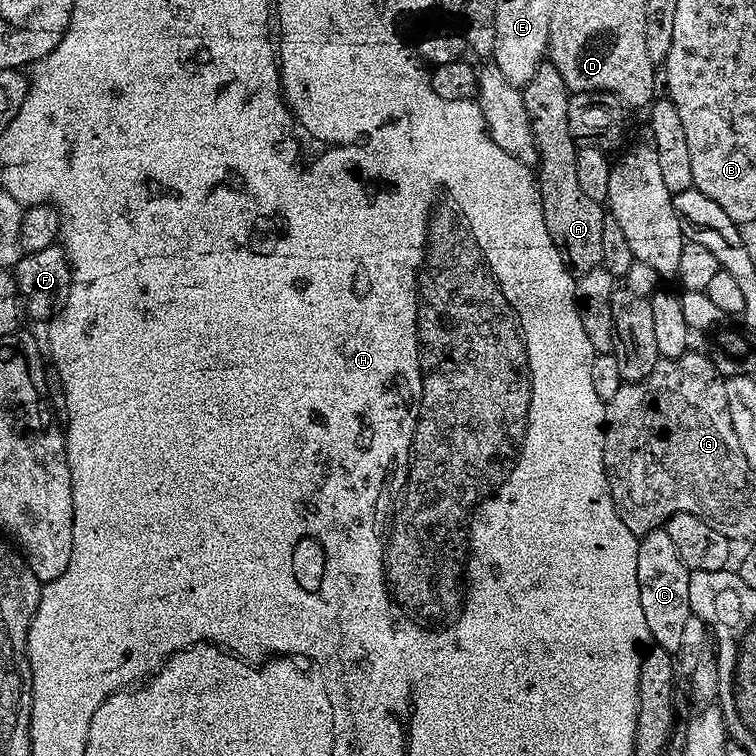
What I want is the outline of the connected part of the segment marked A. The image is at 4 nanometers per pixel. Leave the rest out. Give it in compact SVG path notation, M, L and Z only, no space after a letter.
M550 62L538 66L536 76L523 85L522 91L532 133L536 135L538 183L546 230L562 254L569 272L581 278L602 265L602 226L606 208L601 201L590 198L578 183L578 173L574 170L578 144L568 129L570 93L566 82L562 82L562 74L558 74Z

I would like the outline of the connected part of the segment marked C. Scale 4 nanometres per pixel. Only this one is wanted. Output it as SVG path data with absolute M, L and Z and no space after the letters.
M664 528L639 537L638 546L638 594L642 598L642 615L646 617L648 635L655 647L664 648L673 654L682 646L682 629L686 618L693 616L690 606L690 569L678 558L674 542Z

